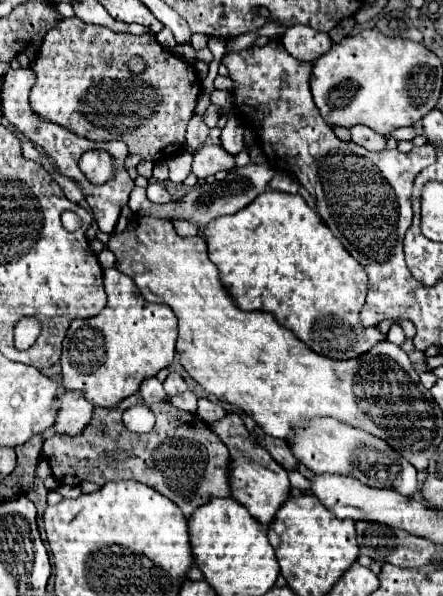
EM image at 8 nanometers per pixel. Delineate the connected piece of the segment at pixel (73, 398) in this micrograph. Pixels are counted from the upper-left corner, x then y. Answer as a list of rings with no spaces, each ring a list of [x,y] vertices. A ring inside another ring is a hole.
[[[76,390],[62,392],[58,400],[60,400],[60,408],[58,408],[58,416],[54,422],[56,434],[68,434],[68,436],[80,434],[92,418],[92,412],[94,412],[92,402],[88,402]]]

